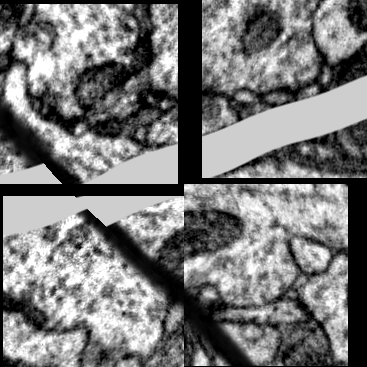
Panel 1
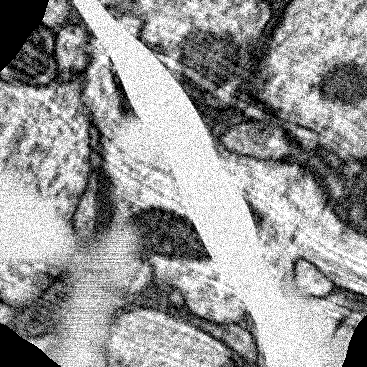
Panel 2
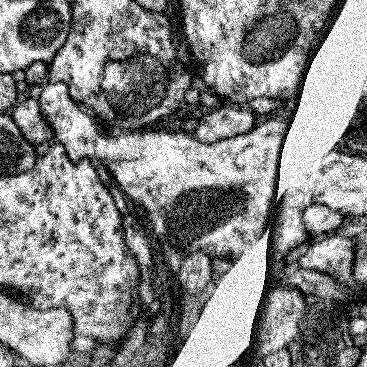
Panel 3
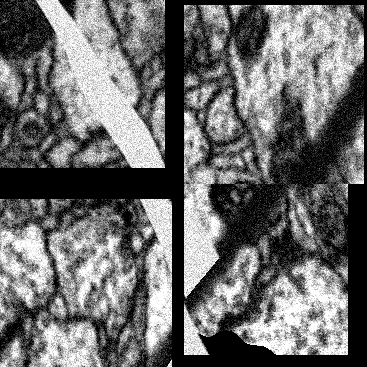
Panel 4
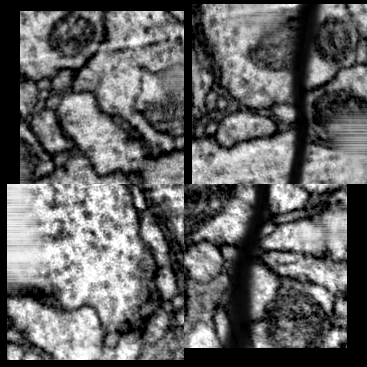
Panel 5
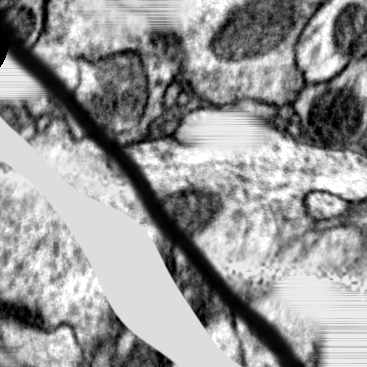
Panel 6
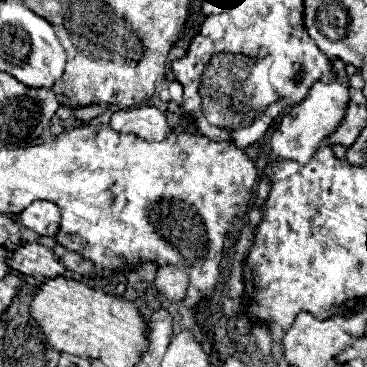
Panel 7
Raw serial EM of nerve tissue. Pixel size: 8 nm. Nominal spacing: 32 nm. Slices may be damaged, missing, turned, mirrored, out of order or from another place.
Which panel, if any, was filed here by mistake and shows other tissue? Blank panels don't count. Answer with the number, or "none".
4

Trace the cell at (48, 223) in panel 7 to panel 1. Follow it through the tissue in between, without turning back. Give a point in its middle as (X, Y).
(313, 257)

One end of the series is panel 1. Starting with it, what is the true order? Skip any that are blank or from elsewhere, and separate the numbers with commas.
1, 2, 3, 5, 6, 7

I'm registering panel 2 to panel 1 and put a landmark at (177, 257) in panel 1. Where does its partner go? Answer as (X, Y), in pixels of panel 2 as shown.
(144, 230)

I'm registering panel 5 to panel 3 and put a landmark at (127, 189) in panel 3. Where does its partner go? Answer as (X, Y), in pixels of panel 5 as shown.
(150, 186)

